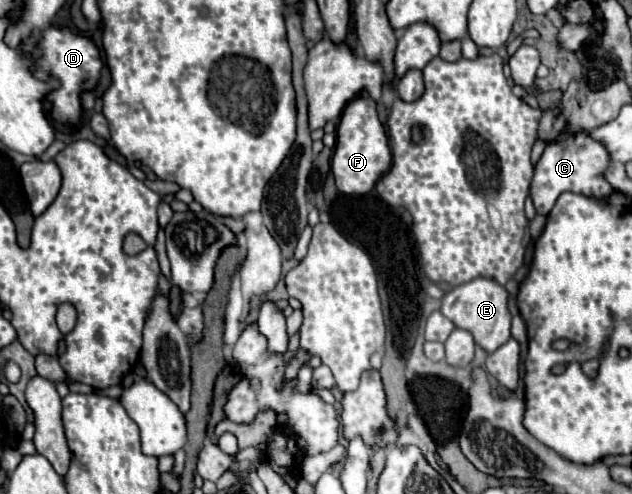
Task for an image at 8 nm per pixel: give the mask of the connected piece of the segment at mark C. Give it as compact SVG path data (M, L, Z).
M569 129L561 131L557 139L547 143L541 159L535 165L535 175L531 181L529 195L533 199L537 213L549 215L555 201L565 191L579 193L585 197L595 197L595 199L607 199L611 195L611 185L609 181L605 181L605 171L609 163L611 157L605 145L595 141L587 131L577 131L577 133L569 133Z

